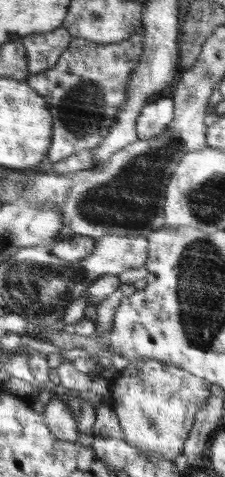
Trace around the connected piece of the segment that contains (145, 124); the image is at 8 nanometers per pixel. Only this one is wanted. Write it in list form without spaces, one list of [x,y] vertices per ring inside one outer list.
[[[161,97],[155,102],[147,103],[136,120],[136,137],[145,140],[160,135],[169,128],[173,117],[173,99]]]

